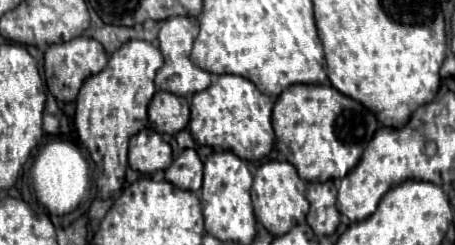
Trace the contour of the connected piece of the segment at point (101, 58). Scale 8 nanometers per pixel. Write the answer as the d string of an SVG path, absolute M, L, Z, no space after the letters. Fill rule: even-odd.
M87 36L73 38L63 44L51 44L45 50L45 80L49 92L59 100L59 102L73 102L77 98L77 92L85 78L101 72L107 66L107 54L103 46Z

